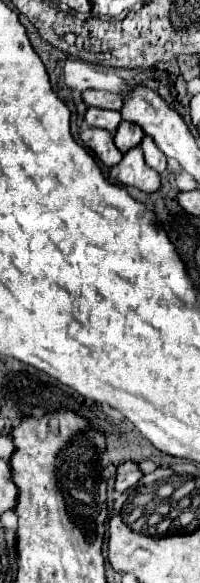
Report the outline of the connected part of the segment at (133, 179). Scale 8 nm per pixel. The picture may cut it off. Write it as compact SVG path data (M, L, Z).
M139 146L125 152L123 160L109 168L109 180L113 184L133 186L143 192L155 192L159 188L159 174L145 164Z

